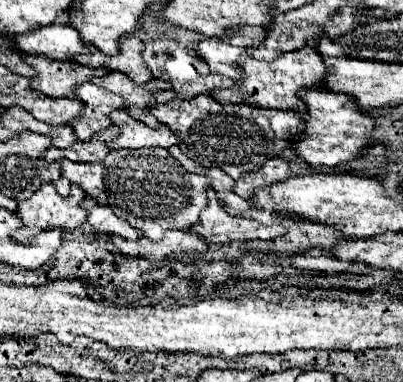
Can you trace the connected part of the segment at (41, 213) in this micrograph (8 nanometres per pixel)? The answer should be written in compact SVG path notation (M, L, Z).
M54 184L42 186L38 192L32 194L32 198L22 200L18 208L18 218L24 226L16 232L16 238L20 242L26 242L32 236L48 228L78 228L86 222L86 210L80 206L80 202L86 198L86 194L72 186L70 196L62 198Z

